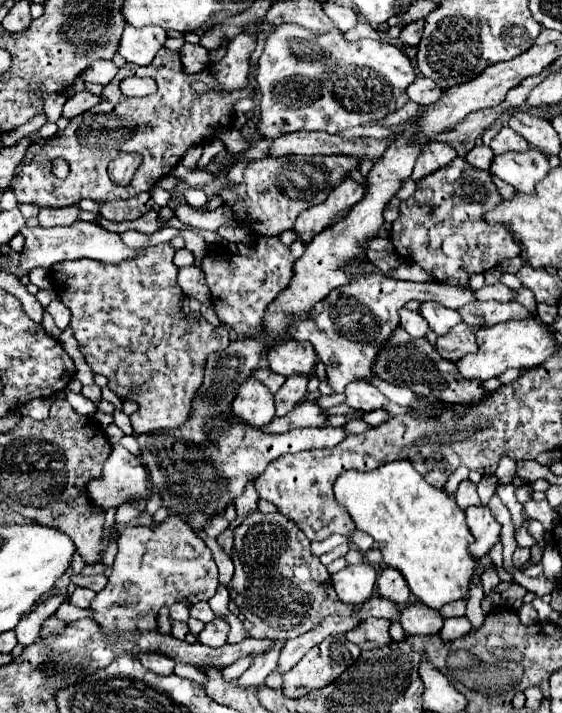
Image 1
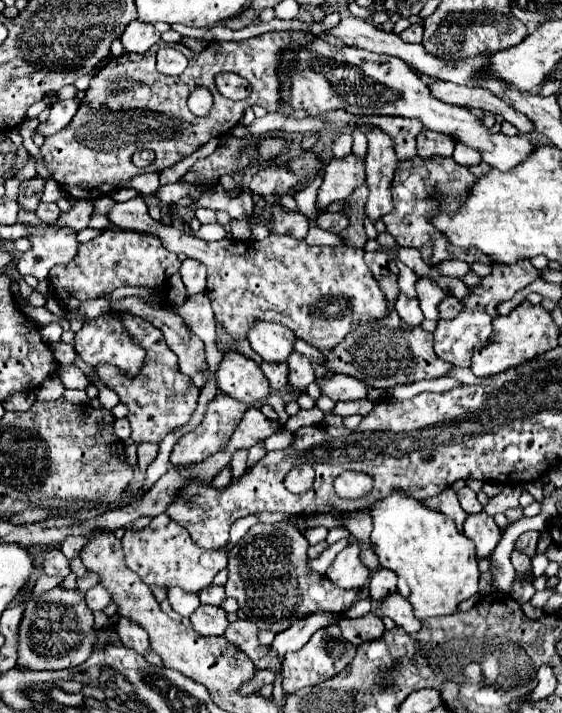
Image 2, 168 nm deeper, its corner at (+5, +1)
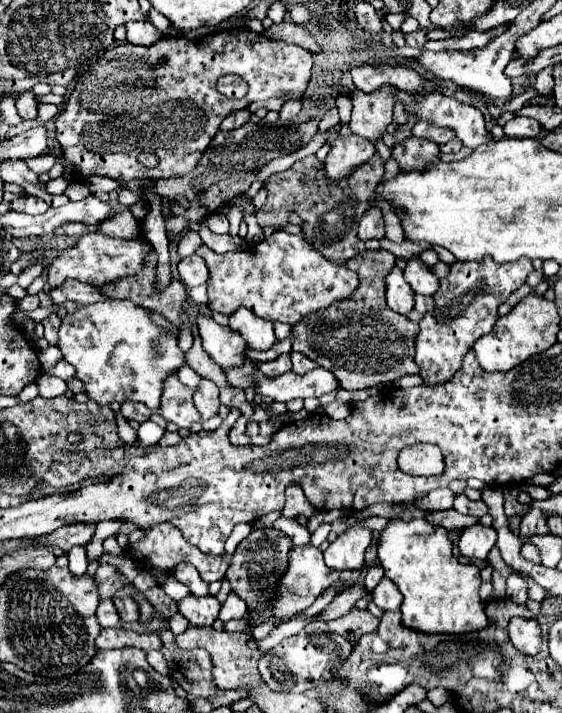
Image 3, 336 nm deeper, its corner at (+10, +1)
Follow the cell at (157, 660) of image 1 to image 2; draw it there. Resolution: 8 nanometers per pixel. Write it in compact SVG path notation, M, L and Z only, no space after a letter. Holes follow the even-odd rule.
M119 619L117 629L119 629L119 639L121 639L121 643L125 647L133 649L139 655L145 655L145 653L151 651L147 631L143 631L139 625L135 625L135 623L127 621L127 619Z

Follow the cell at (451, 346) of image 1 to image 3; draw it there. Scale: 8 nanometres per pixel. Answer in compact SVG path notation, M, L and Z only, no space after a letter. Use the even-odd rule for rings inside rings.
M484 257L482 261L456 261L450 265L450 273L440 279L440 289L432 295L434 313L428 313L420 321L416 333L416 365L420 367L420 377L426 387L436 387L448 383L454 373L462 367L462 357L466 349L472 347L482 335L490 333L498 321L498 305L510 297L512 291L524 285L528 273L532 271L532 261L522 259L518 263L498 265Z

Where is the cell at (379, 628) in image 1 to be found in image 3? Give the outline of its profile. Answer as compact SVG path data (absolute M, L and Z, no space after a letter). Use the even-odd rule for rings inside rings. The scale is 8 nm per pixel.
M352 609L348 615L338 617L334 621L328 621L328 627L332 633L346 637L352 645L356 645L360 641L362 635L372 633L374 629L378 629L378 619L368 613L368 611L360 611L360 609Z

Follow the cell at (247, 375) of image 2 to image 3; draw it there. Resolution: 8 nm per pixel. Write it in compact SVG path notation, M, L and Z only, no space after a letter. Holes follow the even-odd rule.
M198 313L194 321L198 325L204 349L222 369L242 365L242 361L246 359L246 341L242 341L238 333L234 333L230 327L218 325L212 317L204 313Z

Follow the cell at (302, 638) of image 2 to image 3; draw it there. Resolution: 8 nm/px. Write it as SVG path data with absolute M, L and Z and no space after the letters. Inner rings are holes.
M356 583L354 587L350 587L350 589L346 589L344 593L340 593L330 605L328 605L328 609L324 609L322 611L322 621L332 621L332 619L336 619L336 617L342 617L342 615L346 615L346 613L350 613L350 609L356 605L356 601L358 599L362 599L362 597L368 597L368 591L364 589L364 587L360 587L360 583Z

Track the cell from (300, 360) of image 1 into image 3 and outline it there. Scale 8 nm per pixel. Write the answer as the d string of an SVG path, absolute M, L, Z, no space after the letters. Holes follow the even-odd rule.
M246 307L236 309L230 315L230 323L228 325L246 339L248 347L252 347L256 351L266 351L266 349L270 349L276 343L272 321L256 317Z

